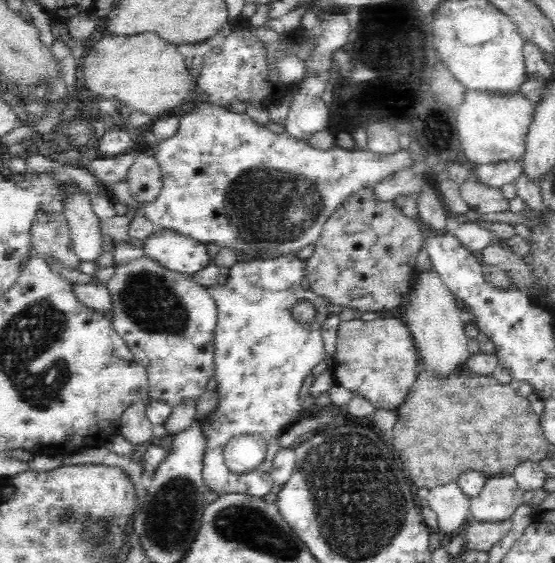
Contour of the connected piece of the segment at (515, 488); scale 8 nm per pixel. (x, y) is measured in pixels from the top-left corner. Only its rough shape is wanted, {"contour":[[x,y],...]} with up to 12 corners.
{"contour":[[512,475],[488,478],[470,520],[507,520],[522,504]]}

